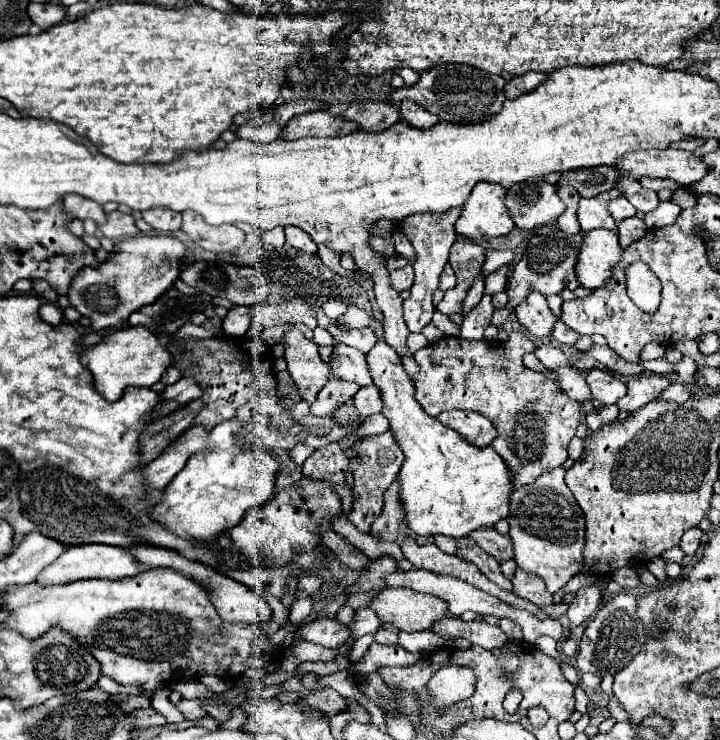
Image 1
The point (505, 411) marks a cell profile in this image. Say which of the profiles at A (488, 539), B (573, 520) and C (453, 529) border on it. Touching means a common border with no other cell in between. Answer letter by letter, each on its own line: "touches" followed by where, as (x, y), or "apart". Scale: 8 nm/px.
A: apart
B: touches (537, 478)
C: touches (505, 464)

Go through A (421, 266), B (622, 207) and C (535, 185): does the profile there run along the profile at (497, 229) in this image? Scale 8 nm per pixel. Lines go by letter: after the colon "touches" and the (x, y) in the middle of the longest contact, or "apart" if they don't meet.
A: touches (455, 222)
B: apart
C: touches (508, 209)

